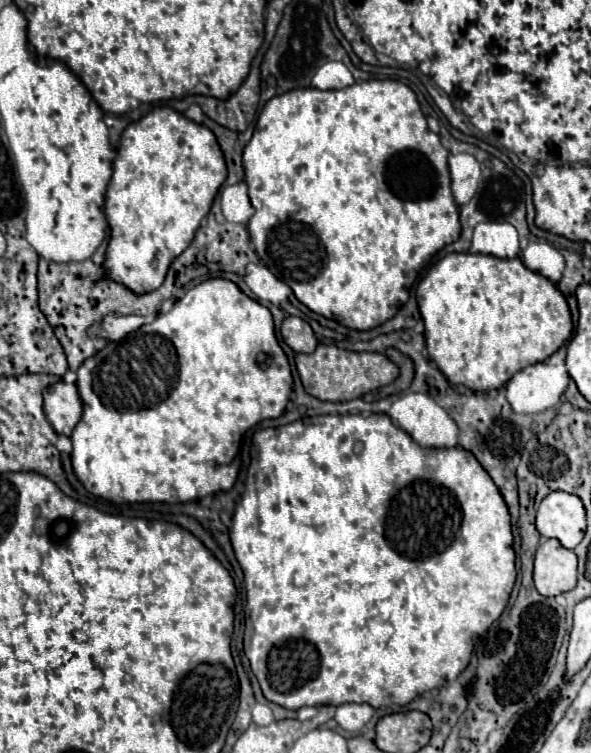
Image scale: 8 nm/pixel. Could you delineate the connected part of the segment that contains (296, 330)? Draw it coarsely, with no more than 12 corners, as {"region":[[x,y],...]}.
{"region":[[297,316],[283,320],[281,336],[293,352],[317,346],[311,326]]}

